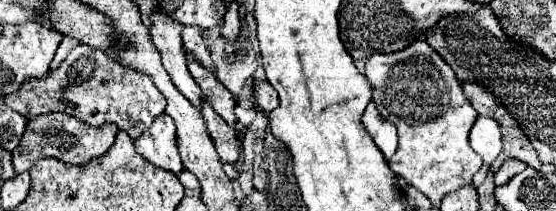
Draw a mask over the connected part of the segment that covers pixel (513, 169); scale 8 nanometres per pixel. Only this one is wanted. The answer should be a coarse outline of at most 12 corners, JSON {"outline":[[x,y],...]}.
{"outline":[[519,159],[505,161],[495,173],[495,185],[507,183],[527,169]]}

